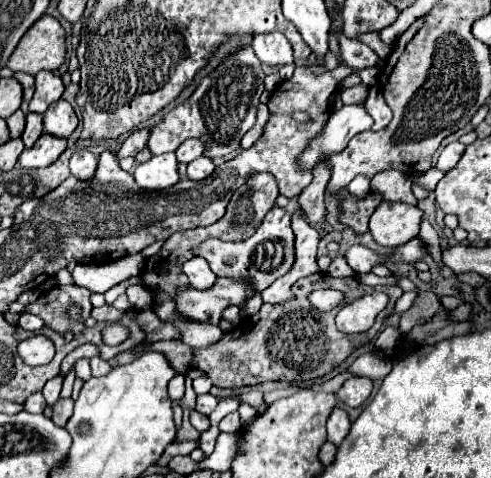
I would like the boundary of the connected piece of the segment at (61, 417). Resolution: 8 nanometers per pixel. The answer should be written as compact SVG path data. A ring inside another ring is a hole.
M67 398L67 400L57 400L55 404L51 404L51 410L53 410L53 414L51 414L53 424L65 426L67 420L71 418L71 414L73 414L73 400L71 400L71 398Z

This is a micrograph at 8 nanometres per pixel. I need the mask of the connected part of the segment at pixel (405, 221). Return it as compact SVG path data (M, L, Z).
M381 202L371 216L369 230L379 246L397 248L419 234L423 212L401 202Z

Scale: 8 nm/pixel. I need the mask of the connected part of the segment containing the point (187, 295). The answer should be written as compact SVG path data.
M217 278L217 284L213 284L213 288L207 290L195 290L195 288L185 288L175 296L175 310L183 320L189 322L201 322L201 324L219 324L221 320L221 312L231 306L231 304L241 304L245 300L245 296L253 294L253 290L249 288L247 282L235 282L235 280L227 280L227 278Z

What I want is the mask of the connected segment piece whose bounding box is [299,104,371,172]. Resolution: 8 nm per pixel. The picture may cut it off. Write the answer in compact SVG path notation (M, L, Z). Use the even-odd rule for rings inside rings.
M341 106L337 112L333 112L329 116L329 120L325 122L325 126L321 128L321 132L309 142L309 146L299 154L299 168L301 170L313 170L317 164L321 162L327 162L331 156L335 156L337 152L345 150L345 144L357 134L357 132L363 132L363 130L369 130L371 128L371 116L365 112L365 106Z

